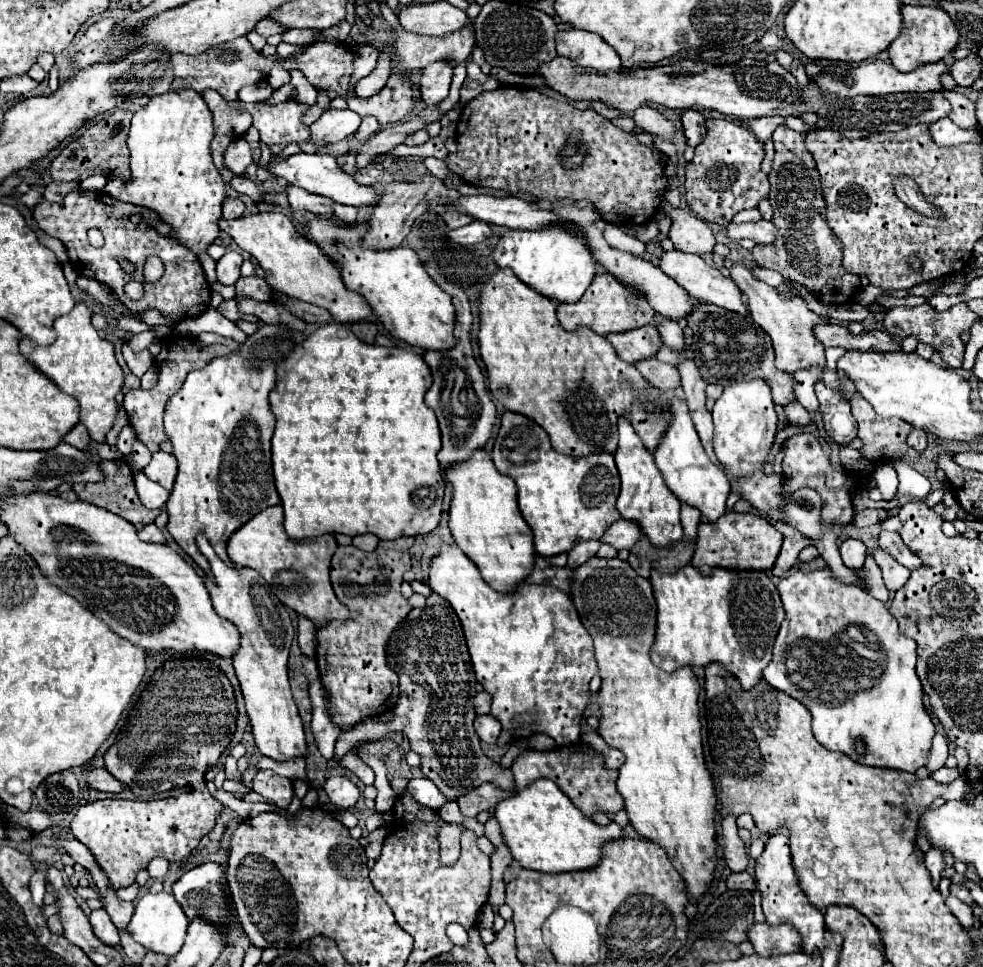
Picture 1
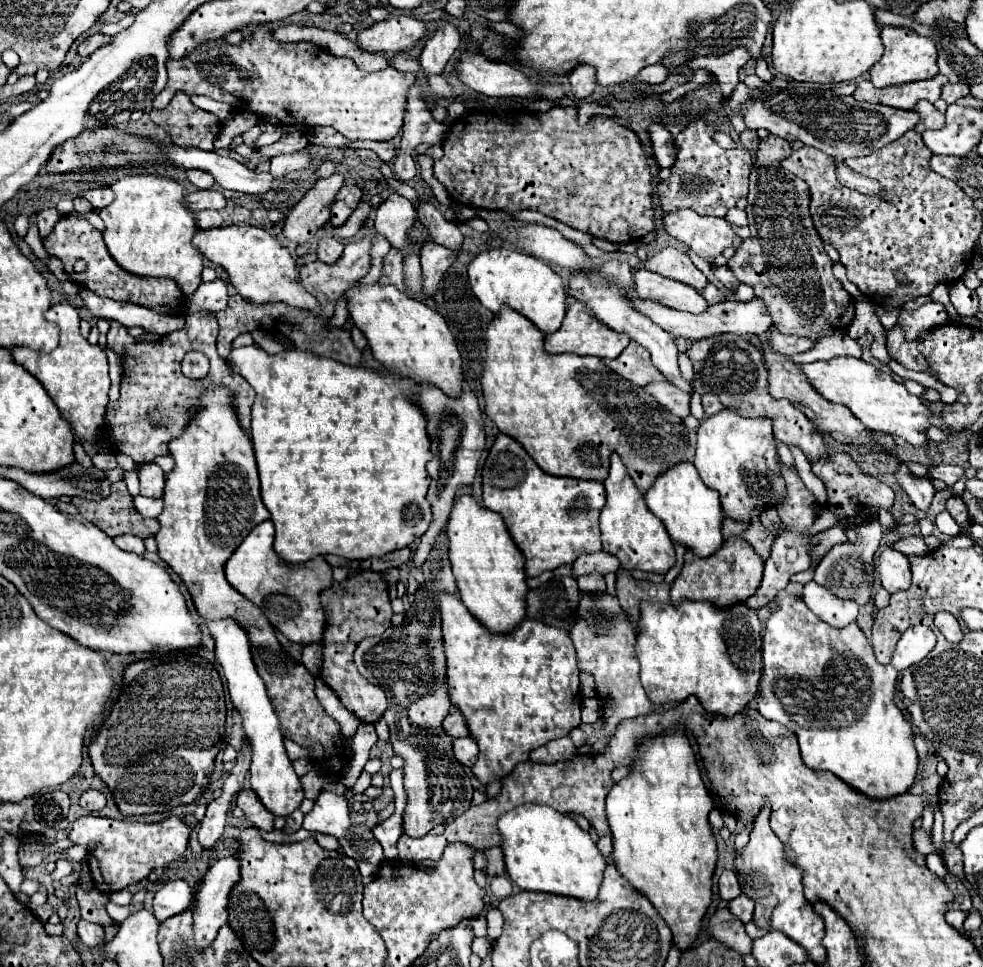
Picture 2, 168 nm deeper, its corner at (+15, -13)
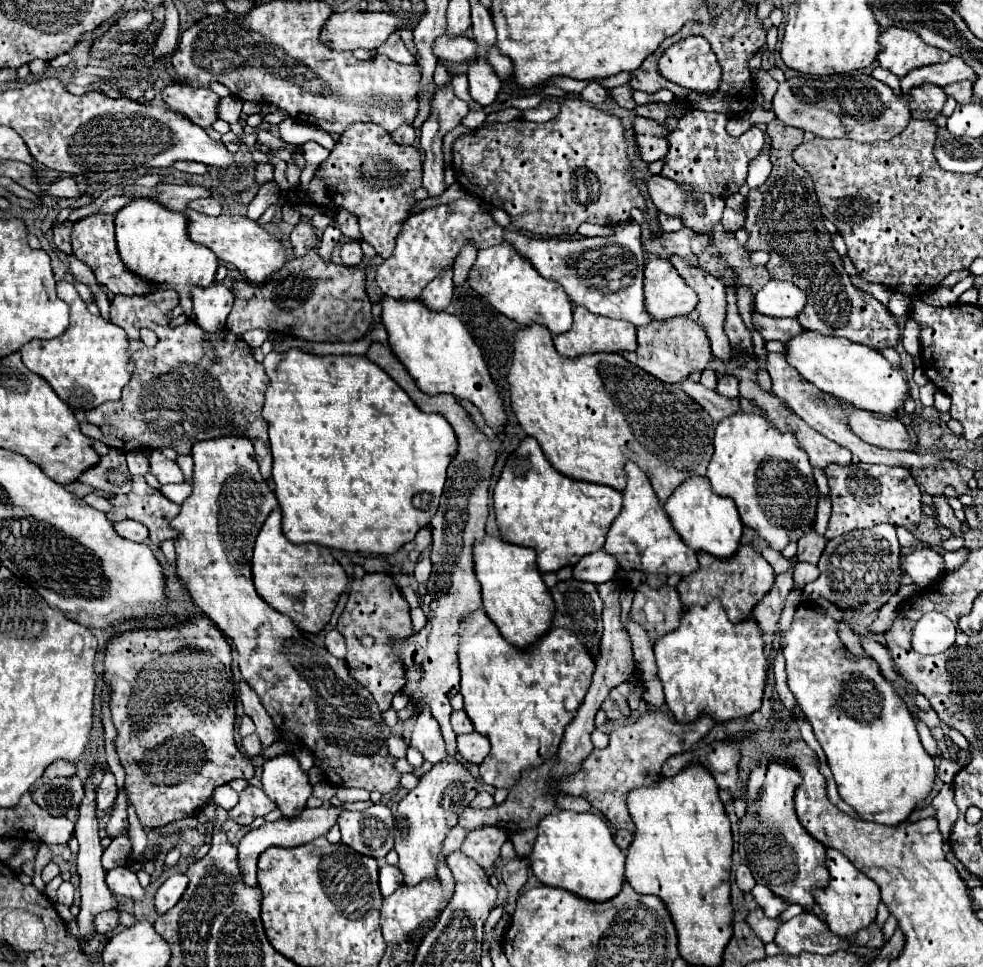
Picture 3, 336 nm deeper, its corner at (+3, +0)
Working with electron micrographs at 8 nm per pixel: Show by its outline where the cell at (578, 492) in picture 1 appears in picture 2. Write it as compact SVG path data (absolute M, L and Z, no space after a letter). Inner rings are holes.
M500 434L482 470L482 504L498 512L526 558L526 574L540 576L546 570L572 564L582 554L600 552L598 518L606 504L604 484L594 480L558 478L542 472L526 450L506 434Z

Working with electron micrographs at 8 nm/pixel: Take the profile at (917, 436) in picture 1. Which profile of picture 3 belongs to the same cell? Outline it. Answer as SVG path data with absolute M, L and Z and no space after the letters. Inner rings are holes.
M934 495L932 499L934 499L934 509L936 509L936 515L938 515L940 523L944 527L948 527L954 535L962 535L962 529L960 529L962 523L954 517L954 509L948 505L946 497L944 495Z

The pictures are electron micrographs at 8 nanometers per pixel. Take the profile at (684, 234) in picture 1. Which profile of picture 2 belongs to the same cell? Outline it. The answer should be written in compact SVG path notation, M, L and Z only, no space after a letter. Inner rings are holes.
M664 248L654 258L648 258L646 270L672 278L676 282L682 282L686 286L692 286L700 294L708 284L706 276L692 264L688 254L676 248Z

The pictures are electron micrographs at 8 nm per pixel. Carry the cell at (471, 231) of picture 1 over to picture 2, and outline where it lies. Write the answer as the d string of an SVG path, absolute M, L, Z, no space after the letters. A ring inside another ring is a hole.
M424 244L422 254L420 254L420 264L422 264L422 276L424 276L424 298L434 298L438 290L438 282L442 280L444 272L452 266L456 260L458 252L452 252L440 244Z

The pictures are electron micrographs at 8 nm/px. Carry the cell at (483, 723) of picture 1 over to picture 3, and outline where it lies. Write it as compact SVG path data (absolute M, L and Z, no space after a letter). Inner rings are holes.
M480 733L458 735L458 751L470 763L482 763L482 759L490 753L490 741Z

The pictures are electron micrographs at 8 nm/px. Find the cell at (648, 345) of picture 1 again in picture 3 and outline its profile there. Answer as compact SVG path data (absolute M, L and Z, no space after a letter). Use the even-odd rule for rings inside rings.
M676 317L648 327L638 327L638 349L634 353L622 353L630 363L648 371L666 383L678 383L694 371L704 371L712 361L708 337L704 329L688 317Z

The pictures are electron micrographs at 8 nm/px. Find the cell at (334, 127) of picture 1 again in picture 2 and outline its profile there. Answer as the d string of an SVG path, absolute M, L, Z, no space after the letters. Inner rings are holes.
M306 150L300 152L292 152L292 154L284 154L284 156L276 156L272 158L272 166L270 166L270 174L274 178L282 178L290 172L302 172L308 170L312 162L312 154Z

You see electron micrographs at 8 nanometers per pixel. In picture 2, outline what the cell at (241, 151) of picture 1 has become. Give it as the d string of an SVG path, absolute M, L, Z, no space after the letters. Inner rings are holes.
M188 170L186 178L188 178L188 180L190 180L190 184L192 184L192 186L196 186L198 190L200 190L200 188L212 188L212 186L214 186L212 178L210 178L210 176L206 176L206 174L204 174L204 172L200 172L200 170Z

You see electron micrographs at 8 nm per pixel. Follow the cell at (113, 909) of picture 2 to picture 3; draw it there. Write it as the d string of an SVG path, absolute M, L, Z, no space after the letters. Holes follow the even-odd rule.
M92 781L84 783L86 789L86 797L80 805L80 815L76 821L76 829L74 829L74 837L80 843L80 851L78 851L78 863L76 863L76 873L80 875L80 913L76 917L78 927L80 927L80 939L88 939L88 935L94 933L94 917L106 909L118 909L120 901L116 899L116 895L108 889L106 881L104 881L104 869L102 869L102 845L100 845L100 837L98 837L98 821L96 821L96 803L94 803L94 785Z

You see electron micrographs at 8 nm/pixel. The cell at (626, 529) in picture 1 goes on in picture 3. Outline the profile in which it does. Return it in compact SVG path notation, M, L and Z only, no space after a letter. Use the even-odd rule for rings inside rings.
M598 549L596 553L584 555L576 565L574 565L574 577L580 581L590 581L590 583L604 583L614 577L618 569L618 559L612 557L610 553L604 553Z

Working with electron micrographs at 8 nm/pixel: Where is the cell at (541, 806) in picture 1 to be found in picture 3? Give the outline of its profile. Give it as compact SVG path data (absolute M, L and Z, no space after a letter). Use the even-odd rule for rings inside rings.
M554 811L544 815L536 825L538 837L530 857L530 869L540 883L568 889L590 901L608 901L616 897L624 881L624 851L612 839L610 827L600 815Z

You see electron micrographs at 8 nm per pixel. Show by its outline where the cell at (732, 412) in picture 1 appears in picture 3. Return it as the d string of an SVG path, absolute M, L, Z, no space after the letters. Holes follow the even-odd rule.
M740 411L716 423L714 455L708 465L706 477L710 479L714 493L734 499L742 523L756 529L760 537L770 543L772 549L782 551L788 541L798 541L804 533L812 531L818 487L812 477L812 465L808 461L808 455L804 453L804 449L800 449L800 445L796 445L796 437L792 437L792 433L778 431L760 411Z

